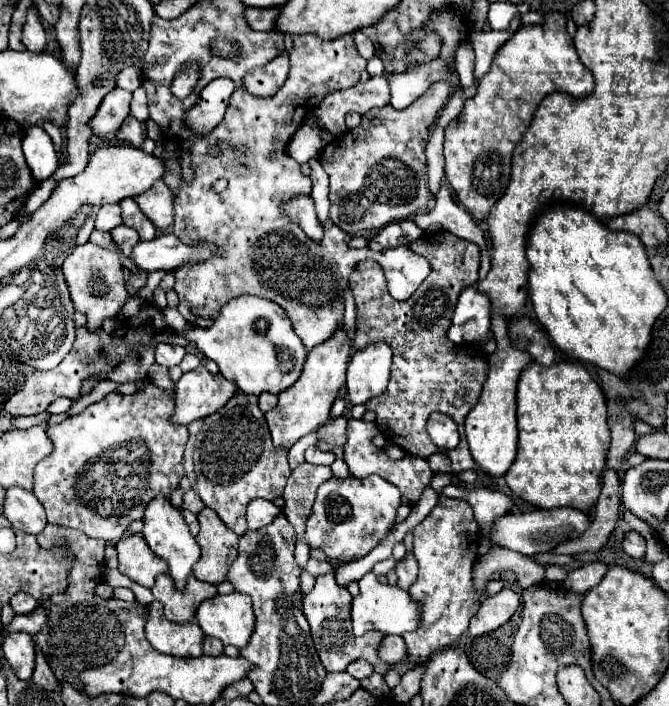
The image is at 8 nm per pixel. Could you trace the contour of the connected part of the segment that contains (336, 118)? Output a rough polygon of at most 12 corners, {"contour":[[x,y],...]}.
{"contour":[[372,76],[326,94],[316,114],[330,134],[348,112],[386,106],[388,80]]}

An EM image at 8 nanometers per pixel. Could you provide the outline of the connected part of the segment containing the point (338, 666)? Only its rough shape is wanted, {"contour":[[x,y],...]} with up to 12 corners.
{"contour":[[332,574],[318,576],[302,612],[328,672],[364,658],[390,666],[384,634],[352,634],[352,596]]}

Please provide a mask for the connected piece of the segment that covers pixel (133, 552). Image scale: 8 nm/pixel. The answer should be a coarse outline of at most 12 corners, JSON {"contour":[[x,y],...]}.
{"contour":[[140,534],[116,544],[118,570],[146,588],[166,562]]}

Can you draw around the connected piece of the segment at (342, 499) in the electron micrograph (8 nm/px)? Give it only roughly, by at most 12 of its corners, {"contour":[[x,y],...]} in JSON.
{"contour":[[380,476],[322,482],[304,540],[358,560],[394,526]]}

